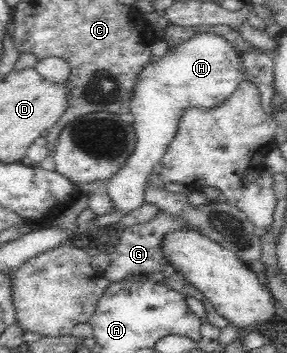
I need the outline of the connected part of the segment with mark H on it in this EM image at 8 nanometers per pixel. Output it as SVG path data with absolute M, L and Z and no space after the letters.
M202 32L169 48L160 61L150 62L142 68L136 80L130 111L134 118L137 136L135 151L127 165L106 182L107 193L114 209L95 219L96 226L118 223L123 215L138 209L145 202L144 189L151 170L164 158L169 146L179 131L179 124L187 110L214 110L236 94L238 85L246 77L242 59L235 47L224 36L212 32Z

